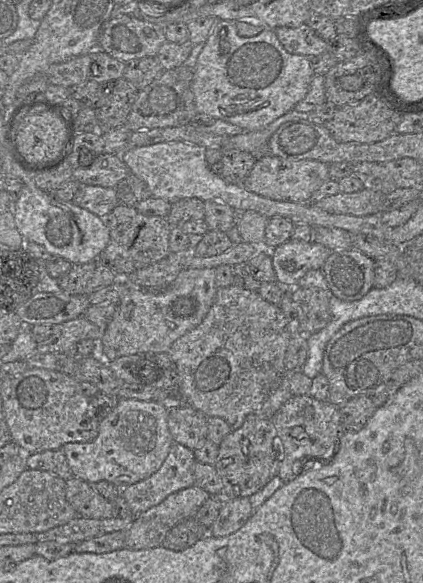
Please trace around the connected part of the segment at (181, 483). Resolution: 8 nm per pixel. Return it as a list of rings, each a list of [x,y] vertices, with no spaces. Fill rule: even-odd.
[[[173,443],[161,467],[148,478],[121,490],[132,515],[158,505],[169,495],[194,485],[194,451]]]

